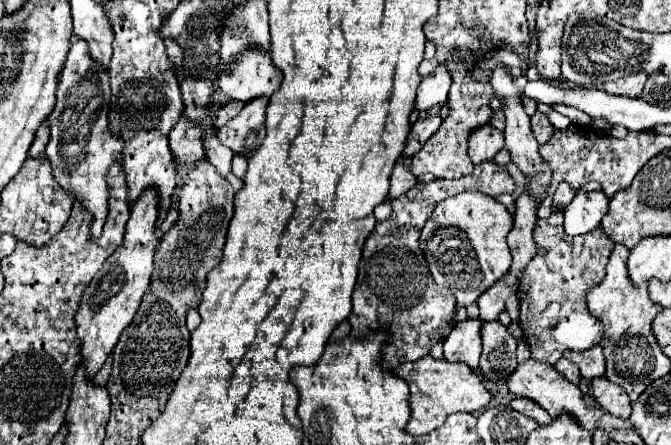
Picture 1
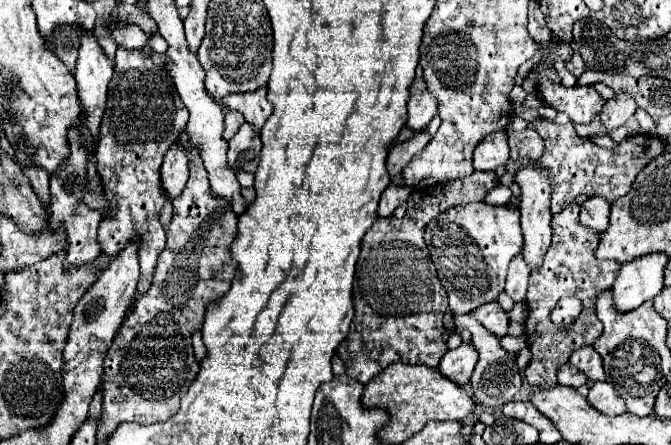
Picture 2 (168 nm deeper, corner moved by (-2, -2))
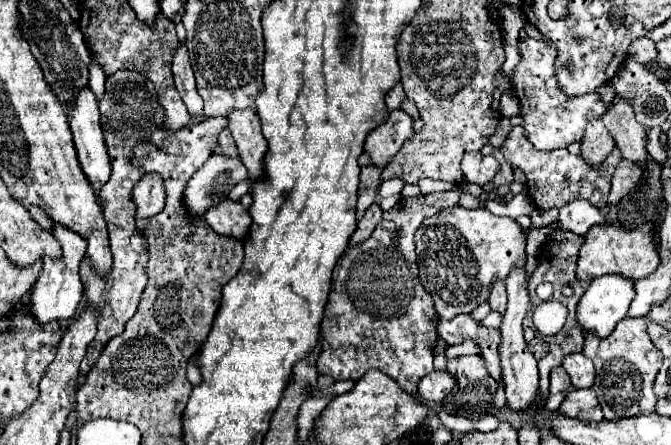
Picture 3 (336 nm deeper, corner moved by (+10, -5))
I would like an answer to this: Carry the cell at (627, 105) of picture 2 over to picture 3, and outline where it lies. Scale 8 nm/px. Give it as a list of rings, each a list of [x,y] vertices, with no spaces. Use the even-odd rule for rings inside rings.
[[[602,116],[594,118],[582,138],[582,156],[588,164],[596,166],[600,164],[610,152],[612,152],[614,144],[612,144],[612,136],[608,136],[608,130],[604,128]]]

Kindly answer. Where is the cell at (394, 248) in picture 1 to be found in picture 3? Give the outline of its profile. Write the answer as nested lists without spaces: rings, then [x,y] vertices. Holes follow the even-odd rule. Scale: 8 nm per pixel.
[[[454,188],[440,194],[400,198],[392,210],[384,212],[380,224],[376,226],[376,230],[368,240],[356,246],[348,246],[348,250],[334,268],[332,292],[322,320],[322,348],[316,360],[316,368],[320,374],[330,374],[334,380],[358,380],[364,376],[366,370],[378,368],[390,378],[398,380],[406,392],[416,394],[420,378],[434,370],[432,360],[434,360],[434,346],[438,340],[436,336],[438,316],[432,304],[432,296],[424,292],[418,278],[414,232],[418,230],[424,218],[434,216],[442,208],[456,206],[462,194],[464,192],[460,192],[460,188]]]

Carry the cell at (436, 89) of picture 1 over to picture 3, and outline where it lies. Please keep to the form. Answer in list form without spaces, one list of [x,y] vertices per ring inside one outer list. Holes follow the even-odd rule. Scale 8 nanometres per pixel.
[[[392,110],[388,120],[368,134],[364,150],[372,156],[376,166],[386,166],[392,156],[414,134],[414,118],[404,110]]]

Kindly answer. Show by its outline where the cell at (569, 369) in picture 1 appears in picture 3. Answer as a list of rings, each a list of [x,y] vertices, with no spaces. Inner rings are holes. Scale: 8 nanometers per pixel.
[[[562,366],[554,368],[550,374],[550,394],[568,392],[570,388],[572,388],[572,384],[570,384],[570,376],[566,374],[566,370]]]

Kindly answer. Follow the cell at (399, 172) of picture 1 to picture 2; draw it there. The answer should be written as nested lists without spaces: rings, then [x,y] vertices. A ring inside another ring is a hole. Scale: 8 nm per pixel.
[[[388,185],[386,191],[382,193],[380,197],[380,203],[378,203],[378,217],[392,217],[394,209],[402,203],[406,203],[406,199],[410,197],[412,193],[412,187],[406,187],[406,185]]]

